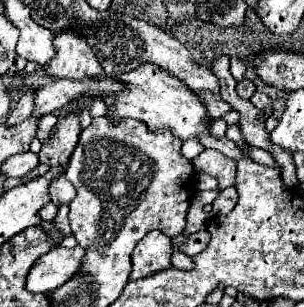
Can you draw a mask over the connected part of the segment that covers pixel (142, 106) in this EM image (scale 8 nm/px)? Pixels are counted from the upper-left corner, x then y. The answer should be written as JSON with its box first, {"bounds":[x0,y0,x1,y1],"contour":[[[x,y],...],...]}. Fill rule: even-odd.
{"bounds":[101,64,209,140],"contour":[[[145,64],[133,72],[117,74],[113,78],[117,82],[123,82],[125,90],[121,90],[117,94],[101,96],[107,106],[107,116],[111,116],[115,120],[121,120],[121,118],[141,120],[149,126],[149,130],[159,130],[159,128],[167,126],[181,140],[197,138],[199,134],[205,134],[209,130],[209,126],[205,122],[207,120],[205,106],[201,104],[201,100],[195,96],[193,90],[189,90],[189,88],[185,88],[185,84],[177,82],[177,78],[165,74],[165,70],[161,70],[153,64]]]}

